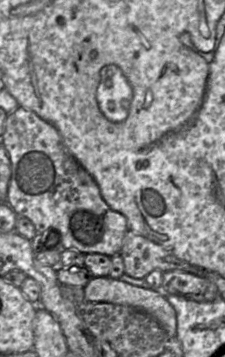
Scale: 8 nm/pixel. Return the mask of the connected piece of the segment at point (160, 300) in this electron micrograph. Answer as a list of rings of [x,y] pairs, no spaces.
[[[110,276],[93,277],[84,287],[90,302],[127,305],[152,316],[170,336],[176,336],[176,312],[159,291],[145,289]]]

